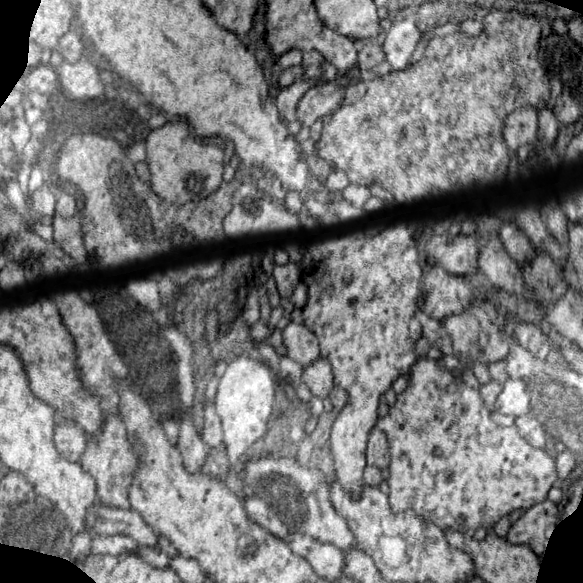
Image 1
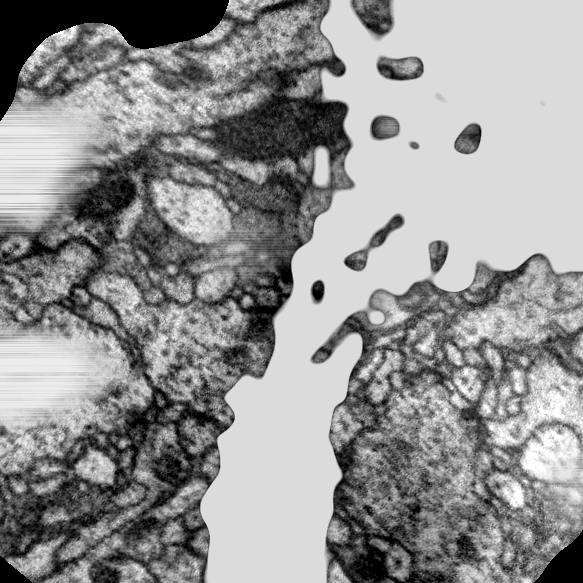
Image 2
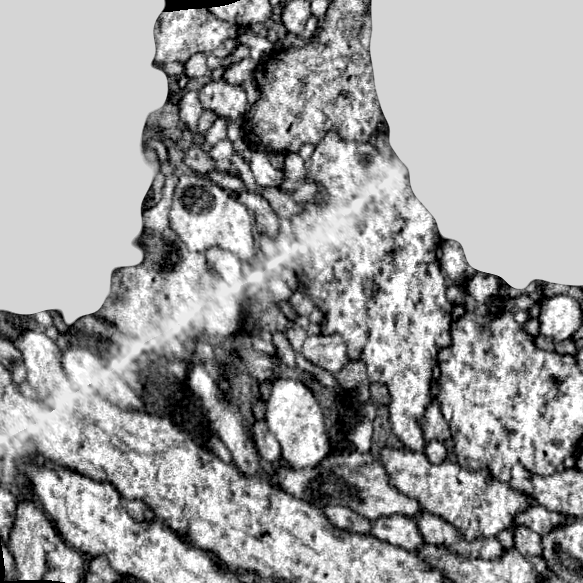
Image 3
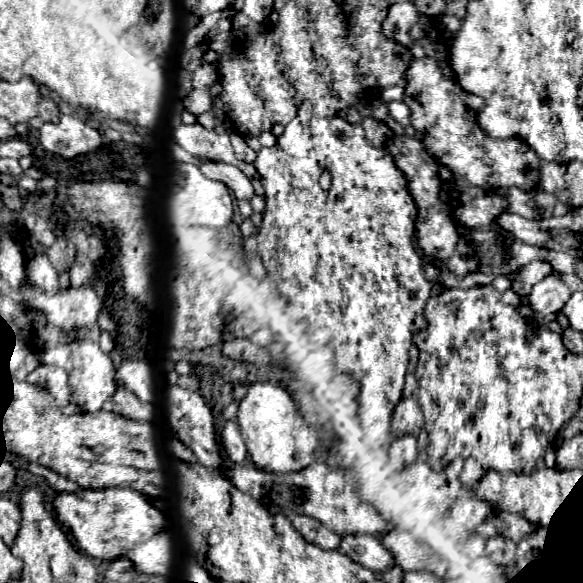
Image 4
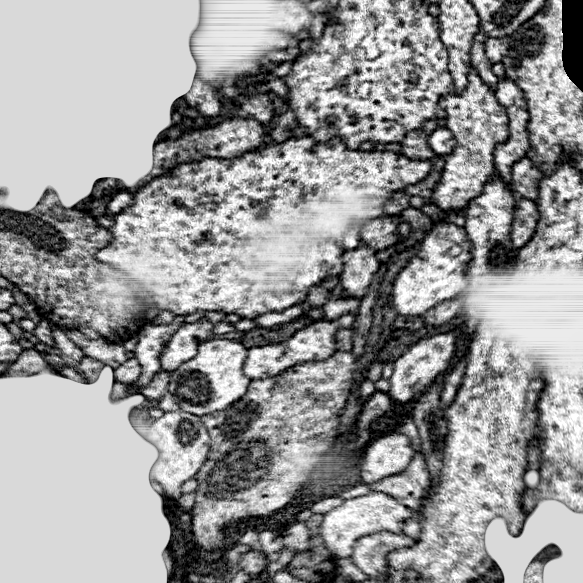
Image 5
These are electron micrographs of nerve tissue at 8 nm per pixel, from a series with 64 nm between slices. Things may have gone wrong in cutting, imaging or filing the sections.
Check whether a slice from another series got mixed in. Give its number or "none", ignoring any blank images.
none

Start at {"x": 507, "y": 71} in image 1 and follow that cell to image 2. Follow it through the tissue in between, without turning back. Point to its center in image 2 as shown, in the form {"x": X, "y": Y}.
{"x": 403, "y": 483}

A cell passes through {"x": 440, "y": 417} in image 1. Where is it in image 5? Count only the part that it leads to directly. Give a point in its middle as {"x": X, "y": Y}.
{"x": 382, "y": 34}

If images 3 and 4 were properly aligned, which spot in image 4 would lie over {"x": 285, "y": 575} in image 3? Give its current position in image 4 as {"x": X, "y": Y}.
{"x": 250, "y": 580}

